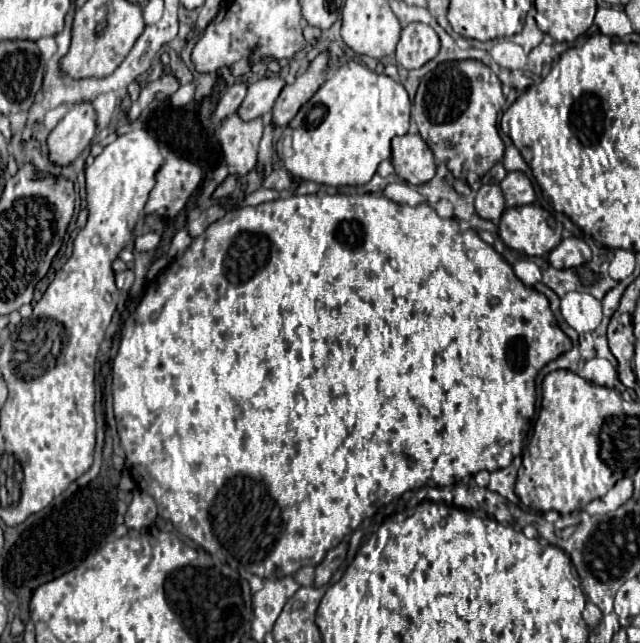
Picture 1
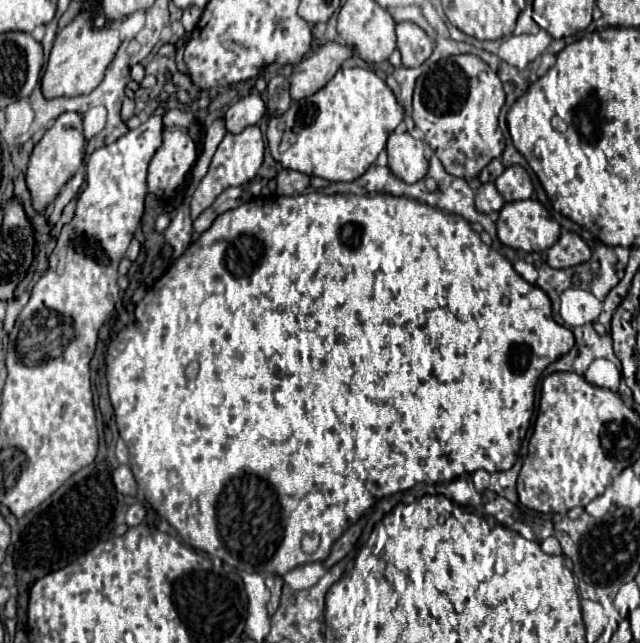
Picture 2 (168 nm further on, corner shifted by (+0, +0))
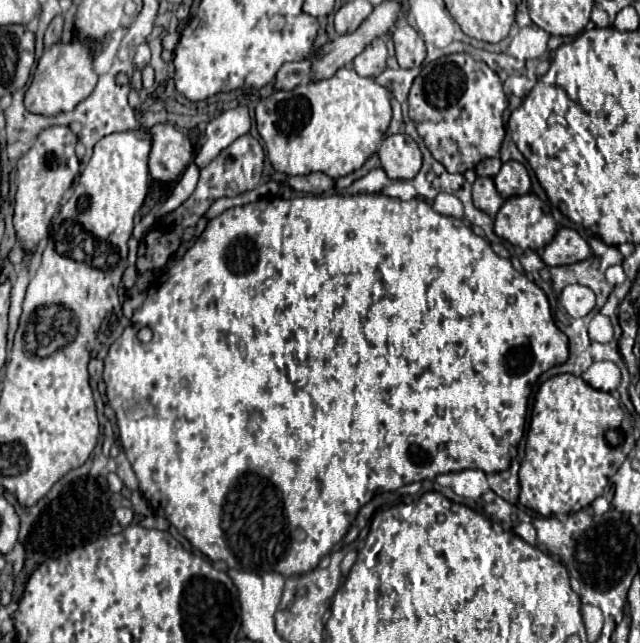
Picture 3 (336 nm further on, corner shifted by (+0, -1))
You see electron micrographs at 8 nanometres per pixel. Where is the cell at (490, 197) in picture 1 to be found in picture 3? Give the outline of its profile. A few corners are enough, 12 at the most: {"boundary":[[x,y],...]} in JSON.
{"boundary":[[492,178],[472,184],[474,206],[496,216],[504,198]]}

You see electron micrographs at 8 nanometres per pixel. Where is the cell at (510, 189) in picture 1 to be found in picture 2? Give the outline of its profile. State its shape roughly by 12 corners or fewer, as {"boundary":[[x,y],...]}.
{"boundary":[[508,167],[496,189],[510,201],[530,199],[532,181],[524,167]]}

